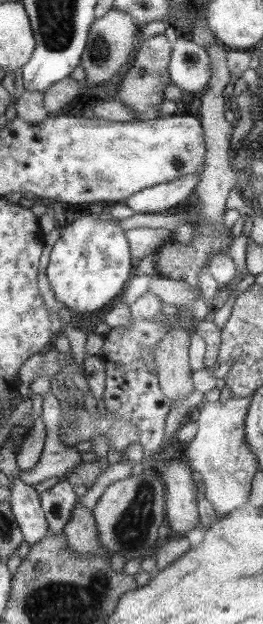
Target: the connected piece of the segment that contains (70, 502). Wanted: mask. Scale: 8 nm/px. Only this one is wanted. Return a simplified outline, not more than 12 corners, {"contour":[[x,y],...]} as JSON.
{"contour":[[63,480],[41,493],[50,531],[61,536],[79,500]]}

